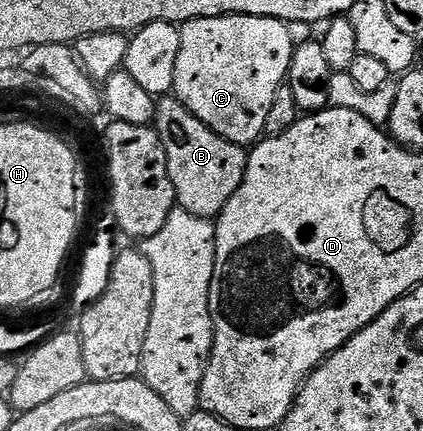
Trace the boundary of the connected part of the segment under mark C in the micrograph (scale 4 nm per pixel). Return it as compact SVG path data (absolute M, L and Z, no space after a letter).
M197 16L194 20L187 20L181 25L180 34L180 54L176 58L176 78L174 79L173 95L188 109L204 126L208 126L216 134L220 134L228 142L241 144L243 146L253 146L263 139L265 133L265 123L268 112L275 101L277 88L287 83L290 75L290 63L294 57L296 39L290 33L291 25L285 20L277 20L271 16Z

